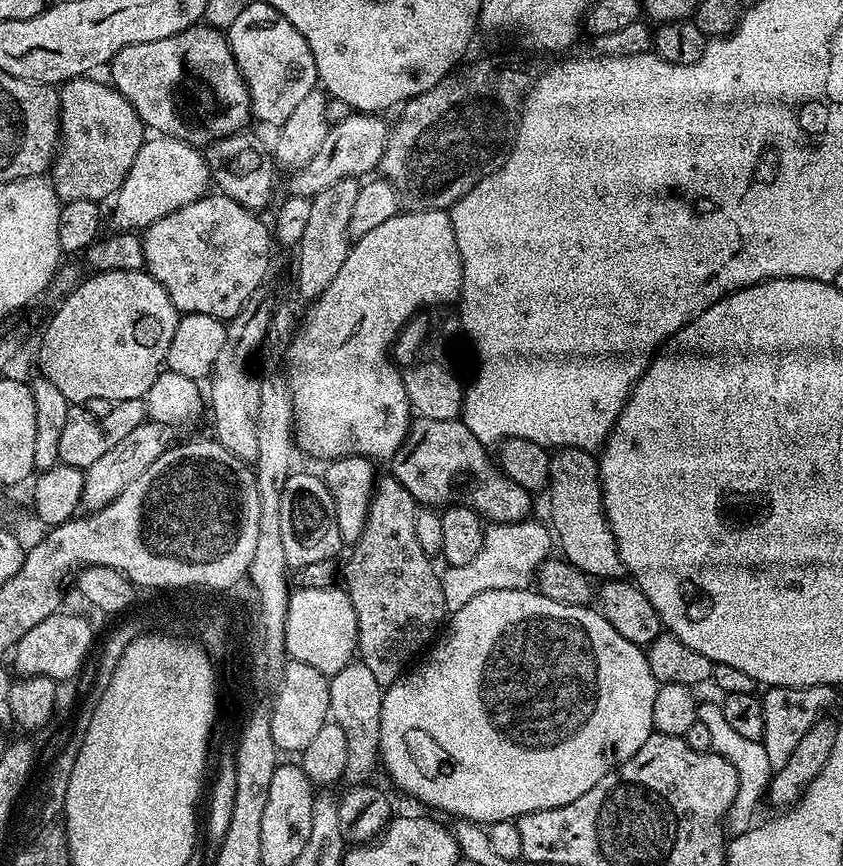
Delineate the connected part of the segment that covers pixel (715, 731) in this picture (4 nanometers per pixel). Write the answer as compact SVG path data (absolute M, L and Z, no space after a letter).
M719 707L708 708L699 713L699 724L706 730L710 750L708 755L713 760L720 761L724 768L732 775L733 792L730 800L718 814L718 832L729 845L738 842L743 836L749 835L754 827L752 815L756 812L756 803L768 784L768 779L774 776L774 769L770 766L770 758L766 754L764 745L743 739L732 729L730 722L726 722L723 711Z

